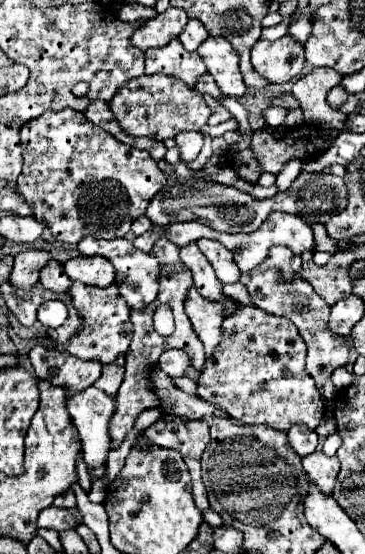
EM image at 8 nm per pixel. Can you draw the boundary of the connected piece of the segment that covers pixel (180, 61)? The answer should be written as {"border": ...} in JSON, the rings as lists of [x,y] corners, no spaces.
{"border":[[[172,39],[170,45],[148,49],[146,51],[146,73],[164,73],[184,81],[188,87],[194,87],[198,77],[206,71],[198,53],[190,53],[182,47],[178,39]]]}

